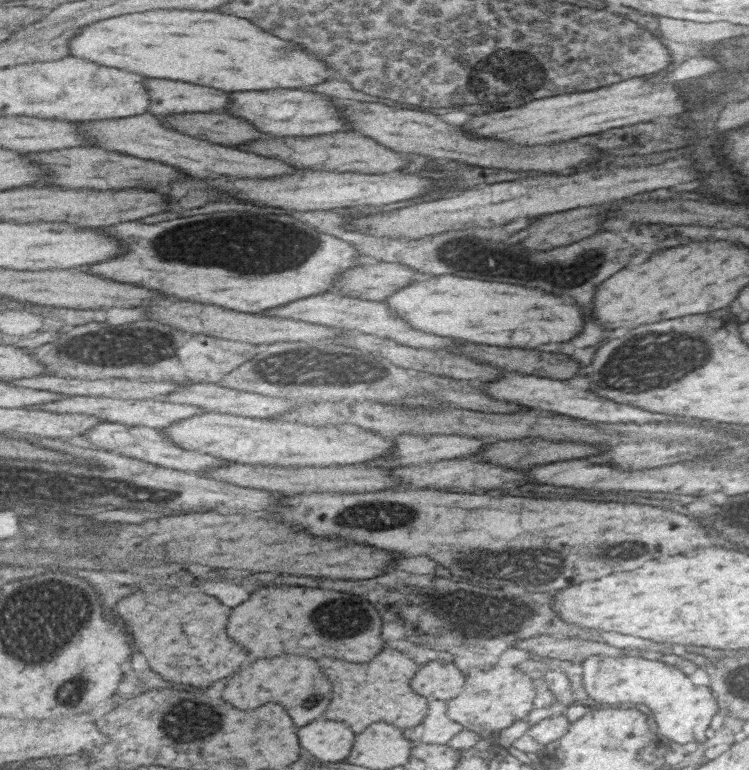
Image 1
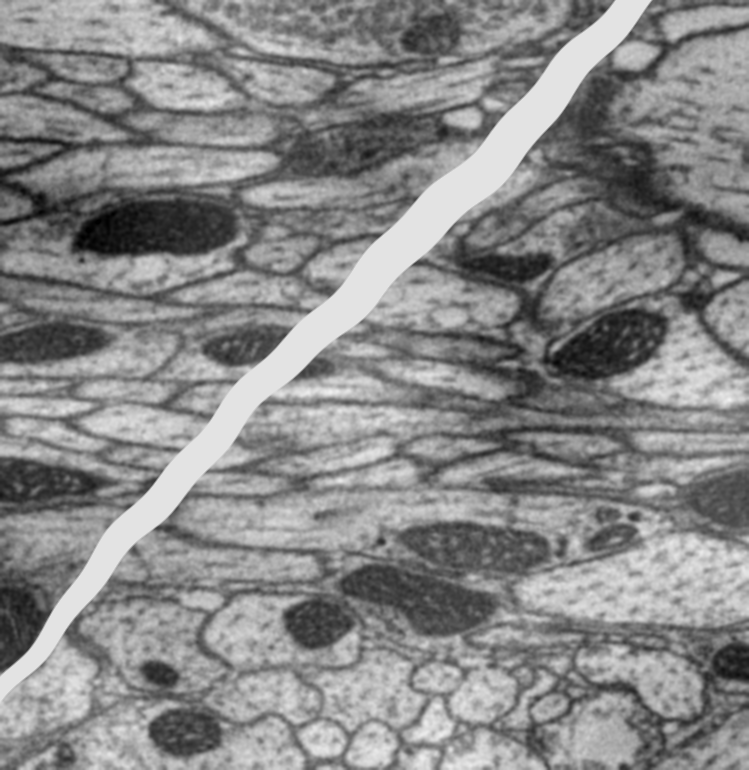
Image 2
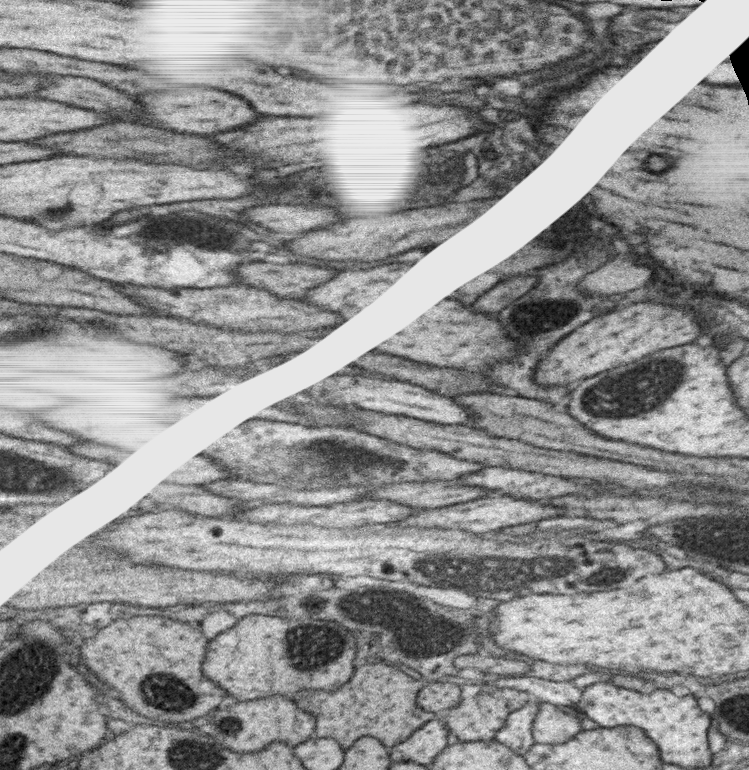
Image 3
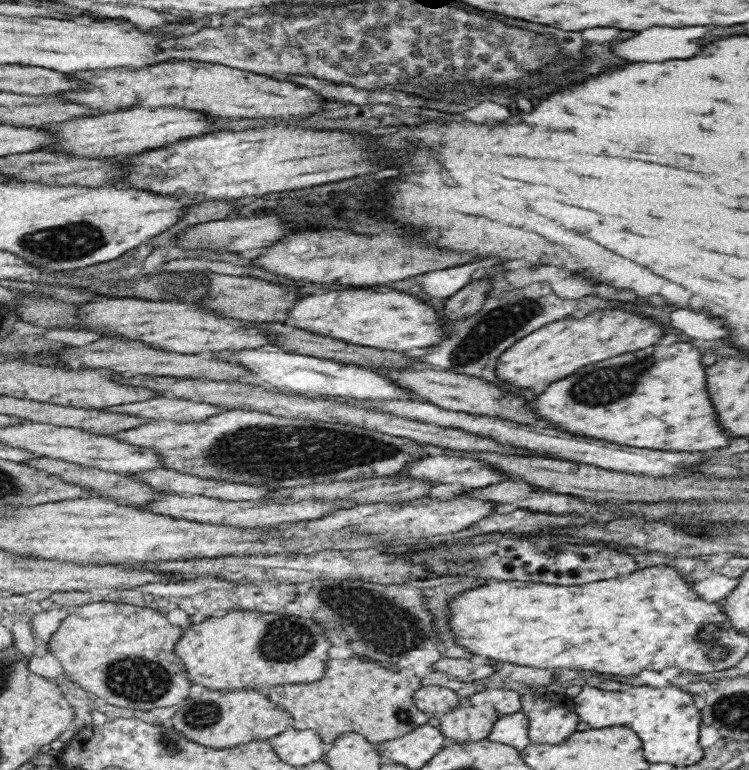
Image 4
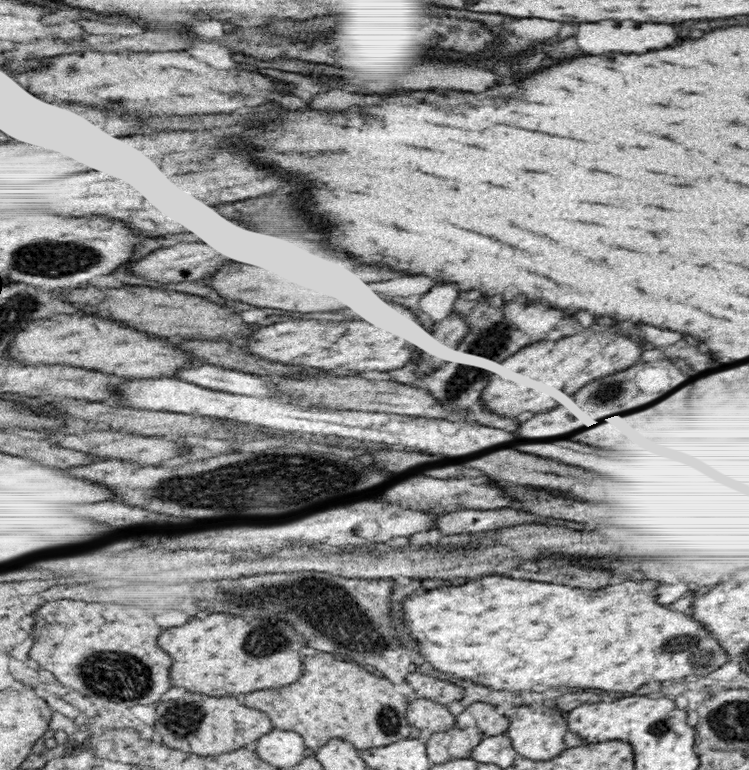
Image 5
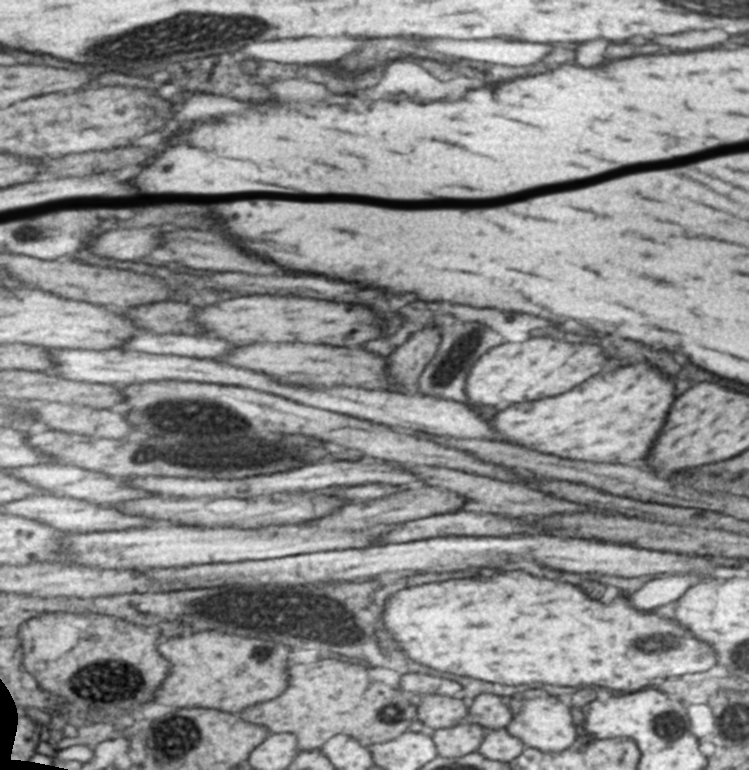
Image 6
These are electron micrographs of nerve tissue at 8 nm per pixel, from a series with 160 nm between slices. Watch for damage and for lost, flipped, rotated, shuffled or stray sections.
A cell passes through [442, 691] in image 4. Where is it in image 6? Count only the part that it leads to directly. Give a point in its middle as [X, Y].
[440, 711]

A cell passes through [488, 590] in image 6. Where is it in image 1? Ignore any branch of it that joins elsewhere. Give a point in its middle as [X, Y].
[715, 598]

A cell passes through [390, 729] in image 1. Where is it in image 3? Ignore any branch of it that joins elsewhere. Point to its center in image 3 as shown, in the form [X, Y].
[368, 764]

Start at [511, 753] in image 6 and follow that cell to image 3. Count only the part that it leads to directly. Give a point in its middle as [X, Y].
[516, 734]

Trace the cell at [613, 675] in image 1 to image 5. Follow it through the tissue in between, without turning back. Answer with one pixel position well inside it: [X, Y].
[662, 744]

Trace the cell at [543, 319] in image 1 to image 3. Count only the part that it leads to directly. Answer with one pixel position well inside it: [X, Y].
[419, 327]

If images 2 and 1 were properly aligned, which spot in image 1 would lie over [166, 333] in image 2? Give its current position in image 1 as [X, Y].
[212, 351]

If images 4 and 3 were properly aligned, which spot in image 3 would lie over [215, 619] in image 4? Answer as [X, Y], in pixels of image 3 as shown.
[228, 635]

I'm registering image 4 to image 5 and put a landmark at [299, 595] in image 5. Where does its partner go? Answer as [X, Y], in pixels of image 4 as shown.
[307, 605]

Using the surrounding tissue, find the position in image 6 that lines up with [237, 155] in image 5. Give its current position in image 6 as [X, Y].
[230, 176]

